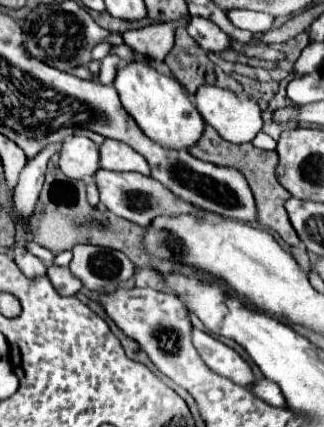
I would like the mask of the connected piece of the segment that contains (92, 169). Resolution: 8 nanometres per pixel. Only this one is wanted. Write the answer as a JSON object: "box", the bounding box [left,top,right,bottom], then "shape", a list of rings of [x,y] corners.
{"box":[60,137,98,179],"shape":[[[68,137],[60,149],[60,169],[70,179],[92,177],[98,169],[98,145],[88,137]]]}

